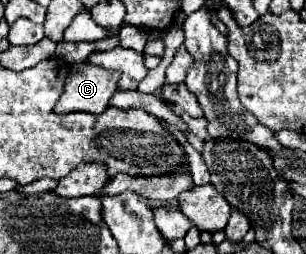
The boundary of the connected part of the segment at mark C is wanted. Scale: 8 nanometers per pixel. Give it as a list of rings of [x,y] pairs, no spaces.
[[[76,63],[66,79],[64,93],[60,95],[54,111],[56,113],[92,113],[100,115],[108,107],[108,99],[118,91],[118,71],[108,71],[104,67]]]

